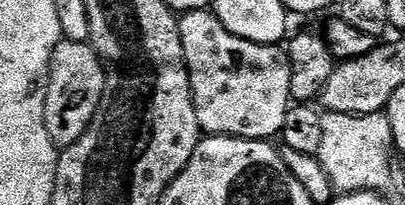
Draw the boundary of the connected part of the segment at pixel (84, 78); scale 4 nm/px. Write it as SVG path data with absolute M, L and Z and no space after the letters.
M63 40L52 52L50 83L46 85L46 127L54 145L65 148L76 144L92 124L94 111L104 96L106 70L89 42Z

